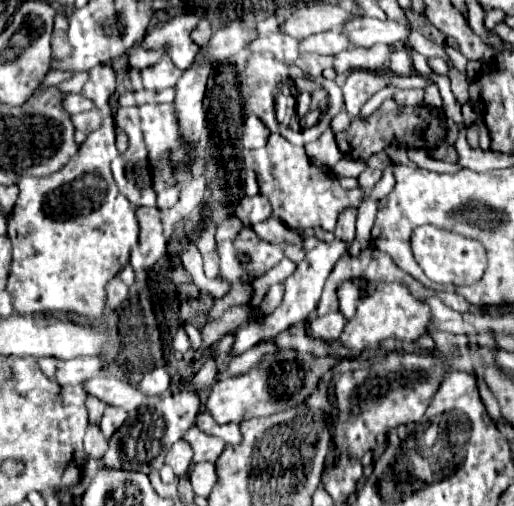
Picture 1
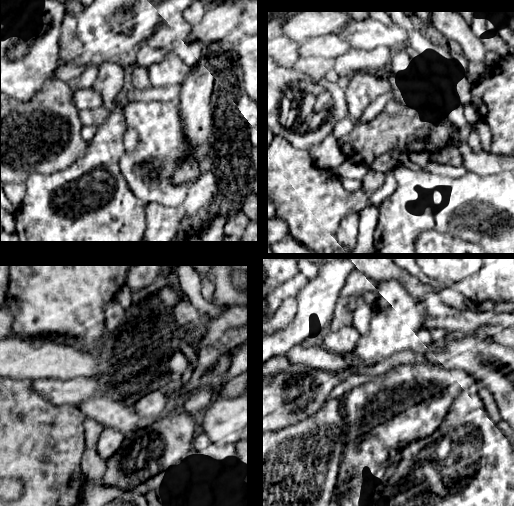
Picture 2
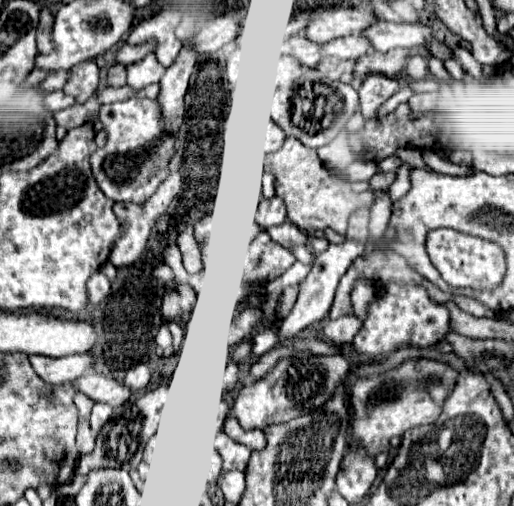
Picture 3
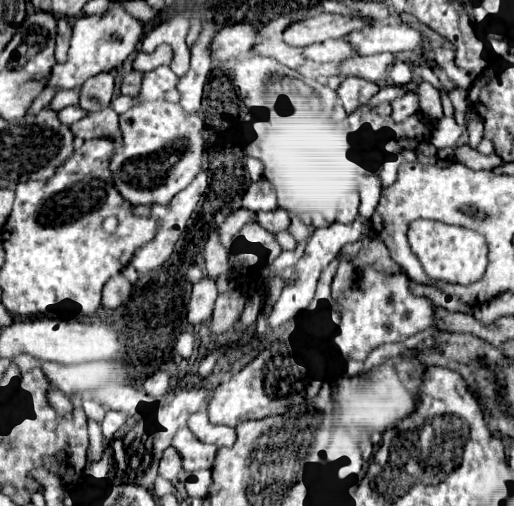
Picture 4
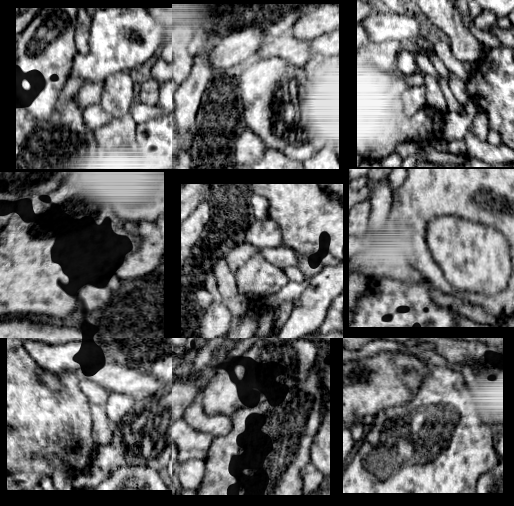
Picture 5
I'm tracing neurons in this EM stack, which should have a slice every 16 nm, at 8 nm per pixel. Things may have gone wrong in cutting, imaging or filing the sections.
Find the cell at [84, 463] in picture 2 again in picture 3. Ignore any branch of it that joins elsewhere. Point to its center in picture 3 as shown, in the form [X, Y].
[86, 442]

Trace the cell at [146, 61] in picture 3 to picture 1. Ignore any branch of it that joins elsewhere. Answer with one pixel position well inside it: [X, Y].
[163, 75]

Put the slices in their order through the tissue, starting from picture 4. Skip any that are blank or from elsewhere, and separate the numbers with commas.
4, 5, 3, 1, 2

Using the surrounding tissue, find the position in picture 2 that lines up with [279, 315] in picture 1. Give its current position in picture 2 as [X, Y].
[292, 329]

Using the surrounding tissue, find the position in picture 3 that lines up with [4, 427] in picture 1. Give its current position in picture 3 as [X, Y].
[0, 426]

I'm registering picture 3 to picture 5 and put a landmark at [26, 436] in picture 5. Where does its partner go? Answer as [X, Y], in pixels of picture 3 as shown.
[14, 447]

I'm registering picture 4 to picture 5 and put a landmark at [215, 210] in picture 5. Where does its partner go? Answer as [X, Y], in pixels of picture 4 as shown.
[213, 178]

